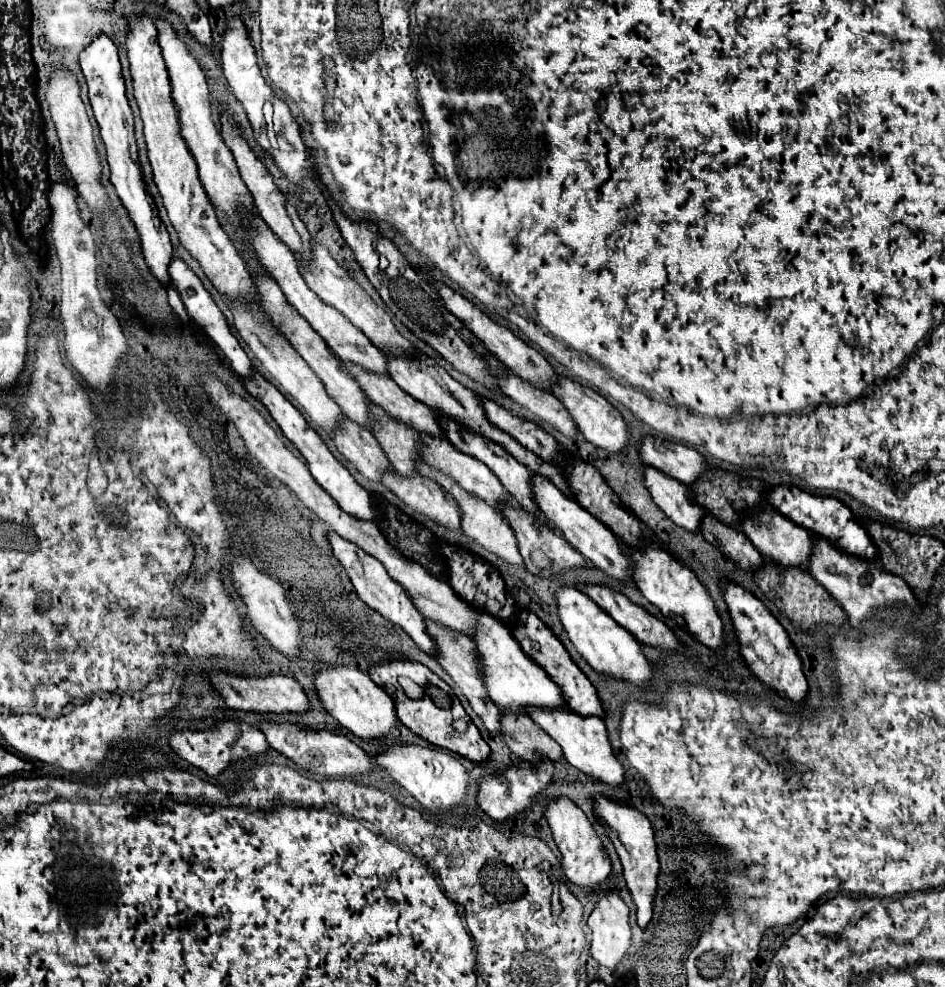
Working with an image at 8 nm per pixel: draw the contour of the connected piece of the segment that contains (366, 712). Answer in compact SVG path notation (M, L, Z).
M327 665L325 669L321 669L315 675L313 687L319 695L319 701L321 701L323 709L333 719L337 719L345 729L353 731L361 739L381 737L381 735L389 733L391 729L395 729L399 725L399 719L395 715L393 699L385 691L381 691L381 687L371 683L371 679L365 673L355 671L353 667Z

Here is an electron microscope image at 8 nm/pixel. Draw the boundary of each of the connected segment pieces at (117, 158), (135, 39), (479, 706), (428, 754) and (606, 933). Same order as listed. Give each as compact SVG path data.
M99 35L93 39L91 45L87 45L81 51L81 69L89 87L89 101L99 125L99 135L105 143L107 149L107 163L111 169L109 181L115 187L117 197L121 199L121 205L127 209L129 219L133 221L137 233L139 233L139 243L143 251L143 259L151 271L151 275L165 287L171 285L169 277L169 263L173 261L173 247L169 241L169 233L159 219L157 207L153 197L147 193L145 183L143 183L143 173L141 165L137 159L137 145L133 137L133 113L129 107L129 101L125 97L125 85L121 77L121 63L117 57L117 47L107 35Z
M145 15L129 17L125 45L127 45L129 69L133 77L135 101L141 109L141 119L145 123L145 141L149 149L149 161L153 167L155 185L159 187L159 193L163 197L163 205L169 213L171 223L179 233L181 245L201 263L205 275L211 279L211 283L221 295L259 303L255 285L249 273L245 271L245 261L239 257L237 249L231 245L229 235L219 225L215 209L211 207L207 193L199 181L197 163L193 163L193 155L189 155L189 149L185 147L185 141L179 135L177 107L171 99L169 73L165 71L165 63L161 59L157 29L151 17L145 17Z
M425 619L425 627L429 631L429 637L435 643L435 659L441 665L441 669L453 679L453 683L463 691L463 695L469 699L473 711L477 713L477 717L485 723L485 727L491 733L499 733L497 731L497 723L499 723L499 709L497 705L489 699L485 685L481 685L479 681L479 671L477 671L477 653L475 653L475 643L471 641L471 637L465 637L459 631L453 631L451 627L441 627L441 623L433 621L433 619Z
M389 743L375 755L375 763L405 791L409 791L425 809L447 811L463 803L467 789L465 767L449 753L439 749L425 749L415 743Z
M605 893L587 919L593 933L591 957L613 969L629 949L629 907L615 893Z

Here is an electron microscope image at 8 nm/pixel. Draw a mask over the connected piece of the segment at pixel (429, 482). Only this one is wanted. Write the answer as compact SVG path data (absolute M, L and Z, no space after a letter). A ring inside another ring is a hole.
M385 471L381 481L411 509L423 513L425 517L441 525L453 529L461 527L461 511L455 499L449 493L445 493L443 487L433 479L427 479L419 473L405 477L397 471Z

